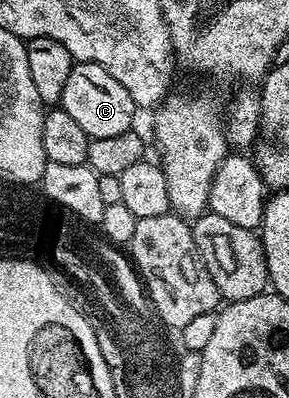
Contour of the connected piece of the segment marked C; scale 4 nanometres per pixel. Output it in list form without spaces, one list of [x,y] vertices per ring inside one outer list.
[[[75,63],[74,69],[68,74],[68,82],[64,85],[60,106],[88,134],[91,140],[113,138],[115,134],[131,131],[134,125],[136,105],[132,94],[104,70],[99,64]]]

